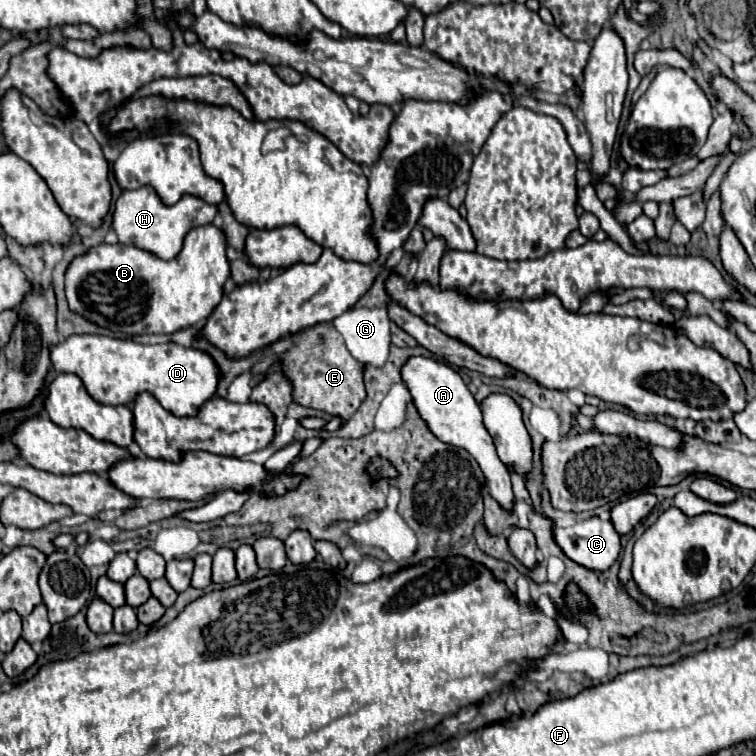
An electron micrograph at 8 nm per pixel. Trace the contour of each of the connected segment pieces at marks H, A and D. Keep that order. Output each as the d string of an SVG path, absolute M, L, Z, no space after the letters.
M140 187L134 191L124 191L116 201L112 229L116 231L120 243L134 245L144 251L158 255L160 259L174 259L184 243L186 233L196 225L198 209L204 205L202 199L194 195L184 195L174 205L164 205L152 187Z
M412 357L402 367L402 379L414 397L414 405L416 405L420 417L428 423L430 431L440 441L454 445L454 447L460 447L460 449L466 449L478 461L478 465L480 465L480 469L488 481L490 495L504 509L510 509L514 495L512 495L508 469L500 461L500 457L496 455L496 445L492 443L492 437L488 435L488 431L482 423L480 405L476 403L476 399L468 391L462 377L448 363L438 363L434 359L426 359L426 357Z
M70 335L64 343L50 347L50 357L56 371L78 375L90 397L98 403L128 405L134 403L140 393L148 391L166 411L180 417L196 415L196 411L216 395L220 381L220 369L208 353L176 343L140 345L104 335Z

